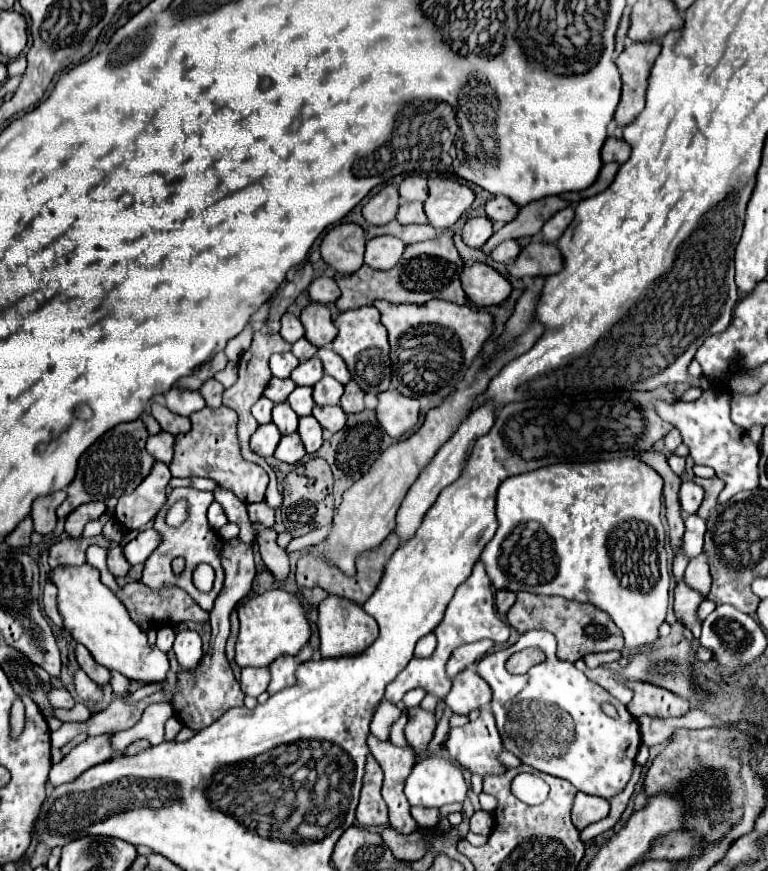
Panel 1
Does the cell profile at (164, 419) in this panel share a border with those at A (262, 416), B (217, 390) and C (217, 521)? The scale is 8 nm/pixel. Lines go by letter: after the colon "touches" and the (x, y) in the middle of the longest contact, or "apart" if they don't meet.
A: apart
B: apart
C: apart

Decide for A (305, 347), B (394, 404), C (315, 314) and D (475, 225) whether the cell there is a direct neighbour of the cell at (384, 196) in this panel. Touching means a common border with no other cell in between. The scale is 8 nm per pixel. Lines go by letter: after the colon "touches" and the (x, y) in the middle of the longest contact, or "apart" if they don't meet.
A: apart
B: apart
C: apart
D: apart

